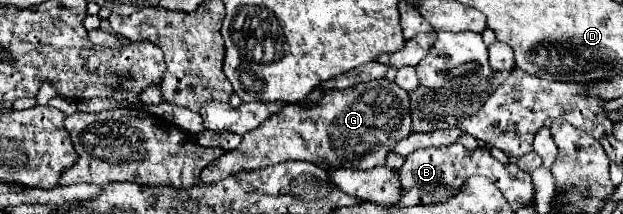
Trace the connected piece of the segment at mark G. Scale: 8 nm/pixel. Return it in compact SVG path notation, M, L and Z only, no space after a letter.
M378 79L370 83L358 83L350 89L334 89L324 93L318 105L304 109L296 103L288 103L282 111L270 117L262 127L248 131L242 143L234 151L222 153L206 173L200 175L202 183L216 183L228 175L242 171L254 171L268 165L284 163L288 159L308 161L324 171L340 167L372 169L386 163L390 147L410 135L410 99L404 89L394 81Z

